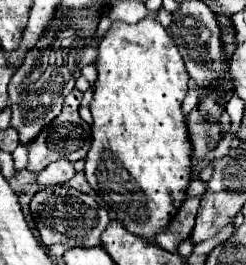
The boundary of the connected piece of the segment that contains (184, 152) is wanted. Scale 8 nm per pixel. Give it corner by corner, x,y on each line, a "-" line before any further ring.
141,19
135,25
115,21
99,45
99,59
95,63
99,77
93,85
93,143
85,157
85,177
91,189
109,205
113,217
125,225
133,235
141,235
147,243
155,243
155,235
163,233
177,215
181,203
187,199
191,185
191,145
181,111
187,95
187,69
177,51
177,45
157,19

